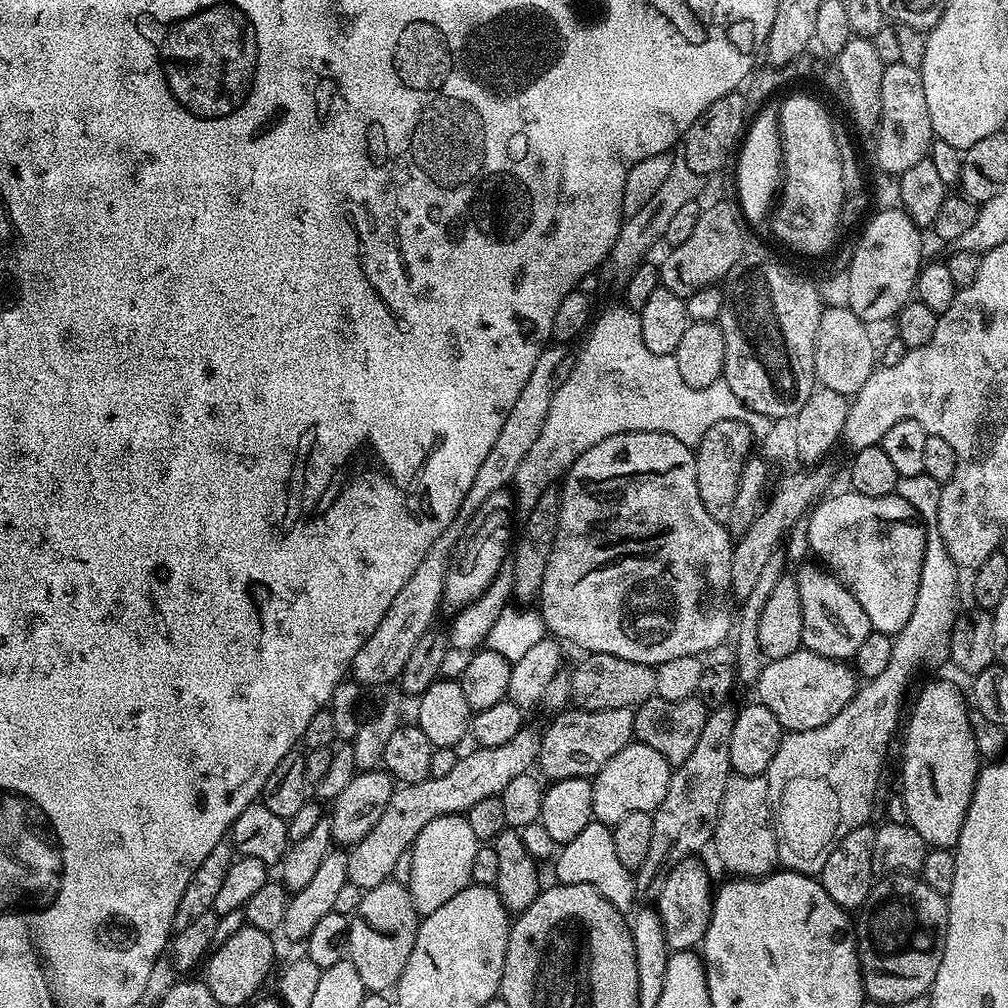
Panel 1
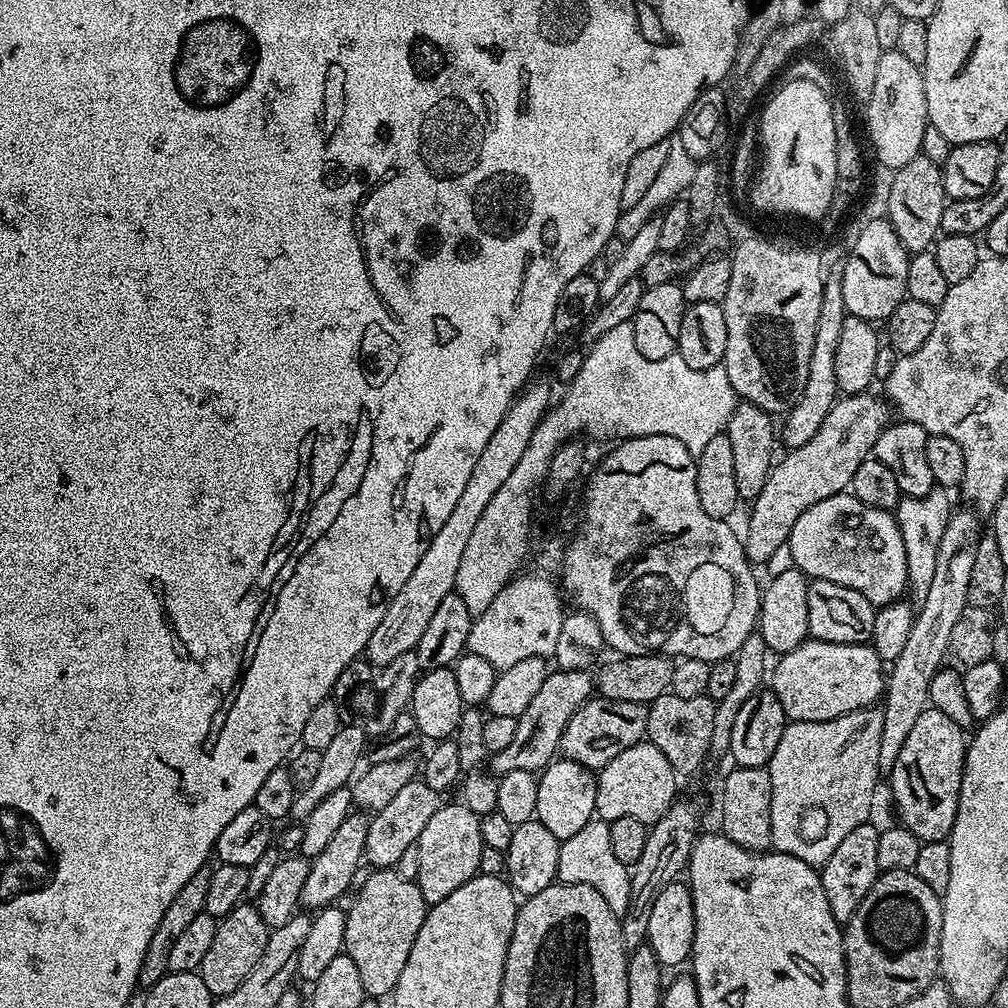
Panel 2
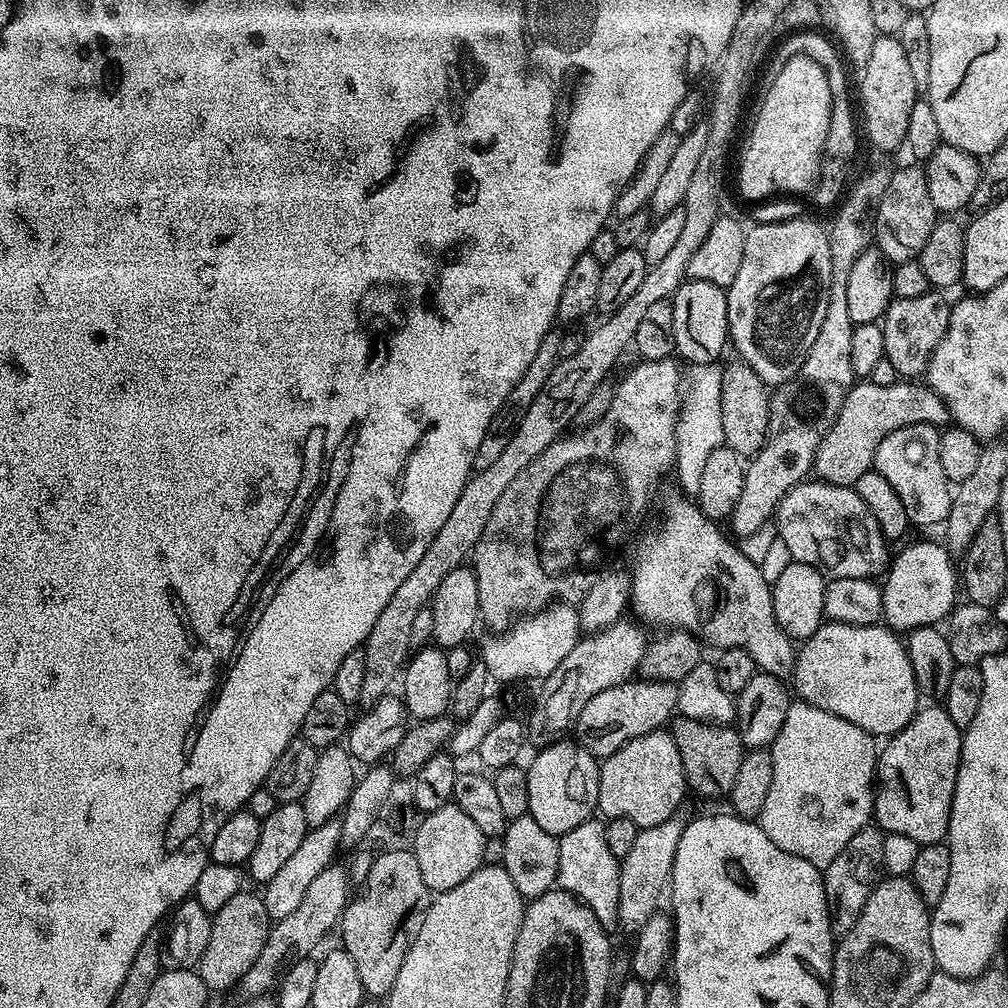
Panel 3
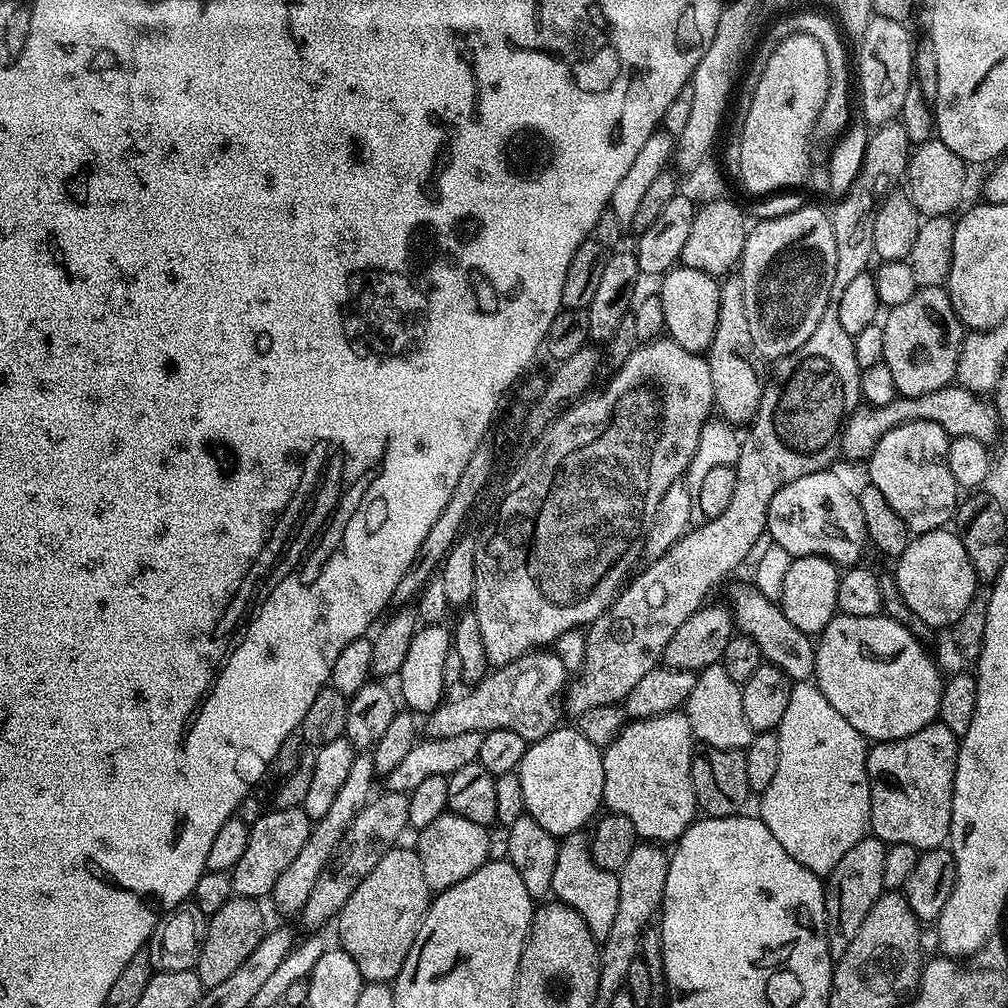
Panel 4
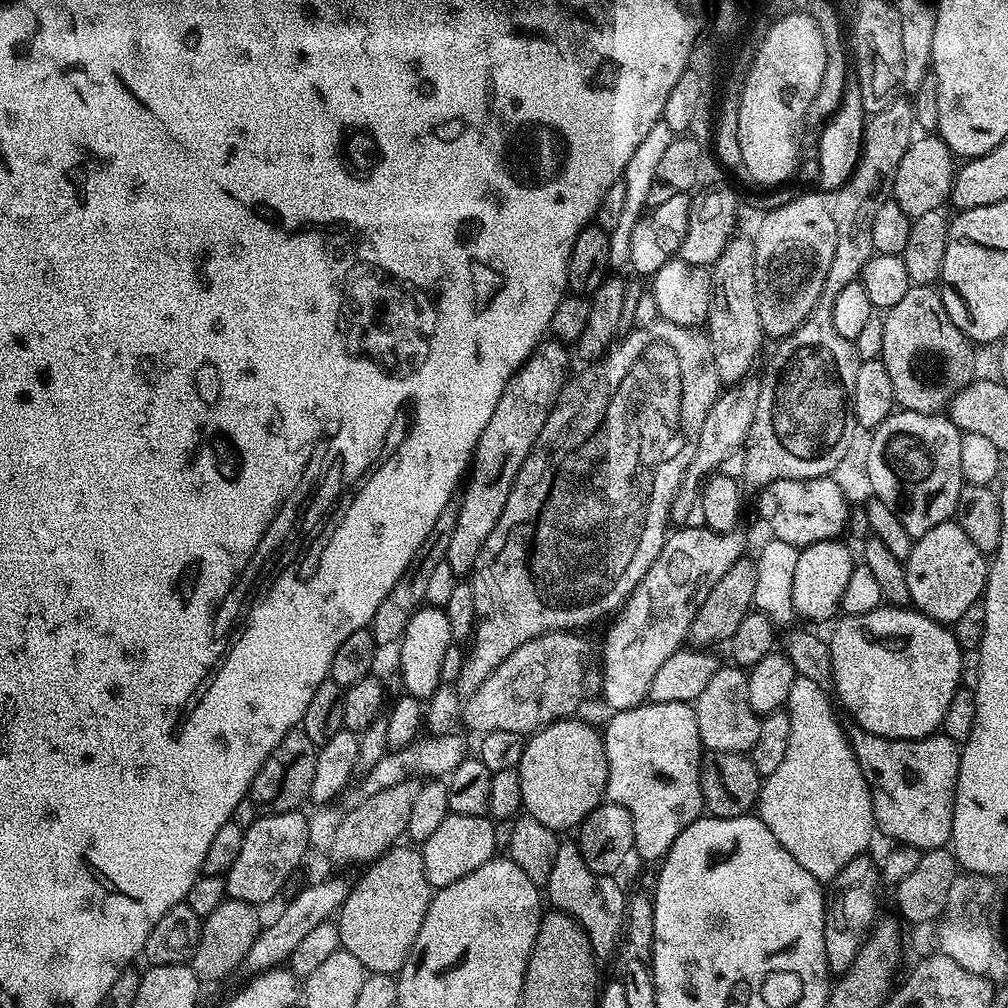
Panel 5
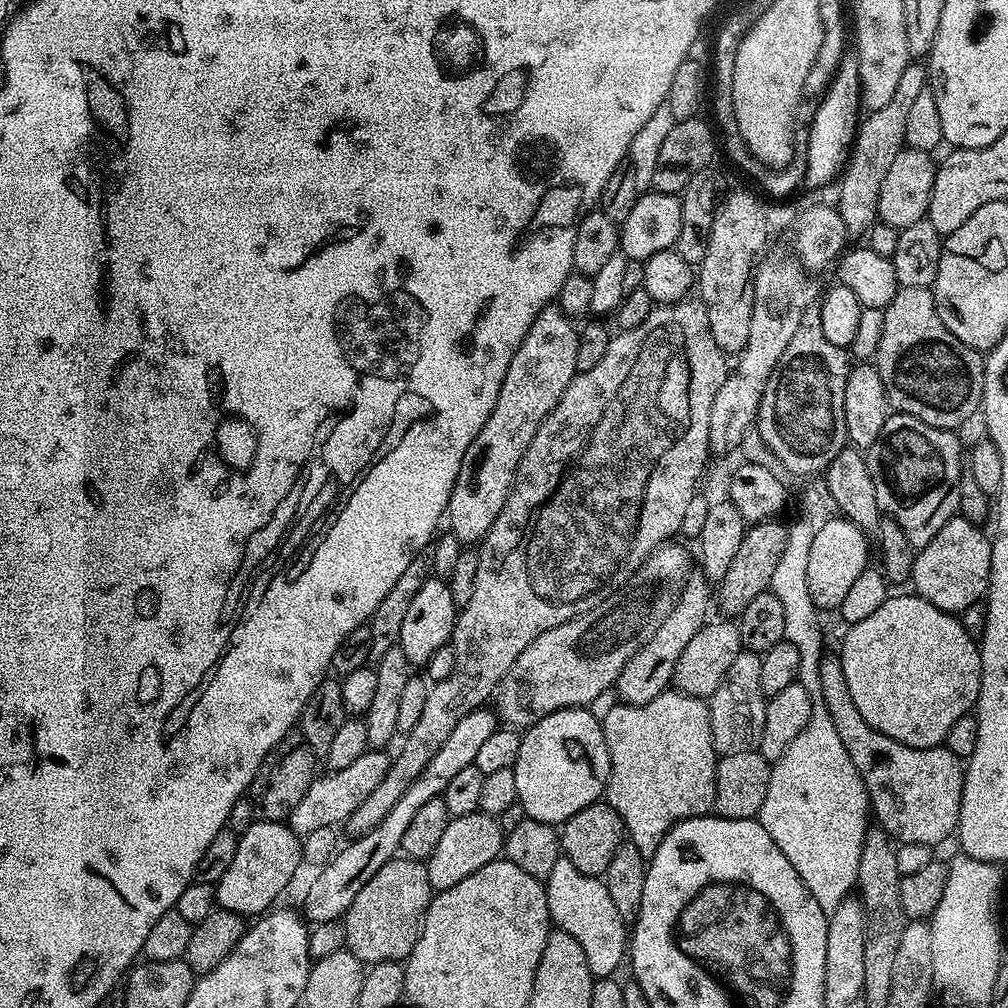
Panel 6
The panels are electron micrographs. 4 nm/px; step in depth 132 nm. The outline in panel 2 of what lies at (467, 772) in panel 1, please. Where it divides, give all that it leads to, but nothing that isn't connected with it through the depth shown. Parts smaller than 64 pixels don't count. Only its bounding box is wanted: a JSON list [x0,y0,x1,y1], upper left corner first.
[364,669,594,869]

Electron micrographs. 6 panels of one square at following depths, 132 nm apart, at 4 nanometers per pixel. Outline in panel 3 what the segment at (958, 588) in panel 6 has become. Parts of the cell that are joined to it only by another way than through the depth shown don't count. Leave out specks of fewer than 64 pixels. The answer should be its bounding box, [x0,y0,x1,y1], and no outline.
[882,540,958,634]

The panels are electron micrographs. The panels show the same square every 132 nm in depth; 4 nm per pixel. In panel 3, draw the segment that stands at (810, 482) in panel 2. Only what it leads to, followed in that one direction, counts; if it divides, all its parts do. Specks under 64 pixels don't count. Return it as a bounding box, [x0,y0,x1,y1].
[814,382,949,488]

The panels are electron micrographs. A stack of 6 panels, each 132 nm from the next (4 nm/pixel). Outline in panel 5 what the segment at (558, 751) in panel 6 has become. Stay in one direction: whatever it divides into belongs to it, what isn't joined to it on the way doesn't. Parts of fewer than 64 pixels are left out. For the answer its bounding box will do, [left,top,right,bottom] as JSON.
[518,718,608,830]

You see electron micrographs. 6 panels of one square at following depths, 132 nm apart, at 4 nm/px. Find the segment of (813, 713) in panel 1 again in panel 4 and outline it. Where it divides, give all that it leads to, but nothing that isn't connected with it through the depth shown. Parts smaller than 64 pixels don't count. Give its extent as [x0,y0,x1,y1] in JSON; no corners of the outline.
[814,614,942,742]

